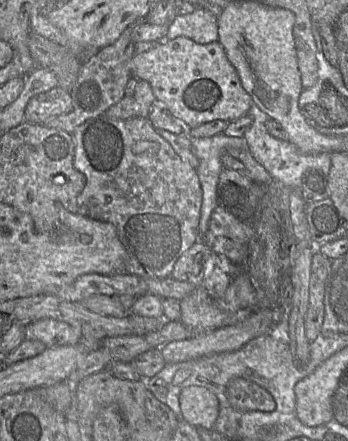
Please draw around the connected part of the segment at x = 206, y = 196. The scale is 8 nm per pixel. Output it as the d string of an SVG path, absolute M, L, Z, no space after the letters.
M219 133L211 137L190 138L192 151L199 161L196 168L201 190L202 204L198 224L198 239L203 239L212 211L218 206L217 185L223 164L220 151L225 148L249 150L245 138Z

